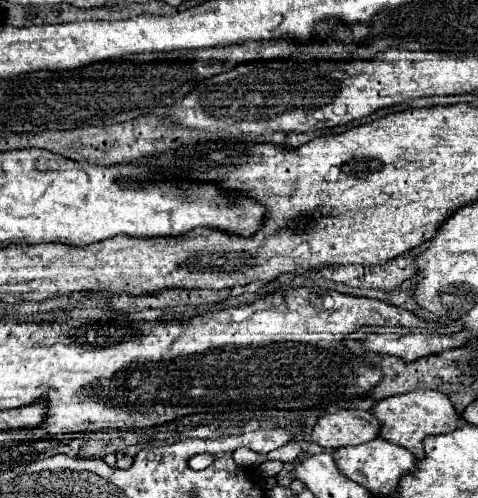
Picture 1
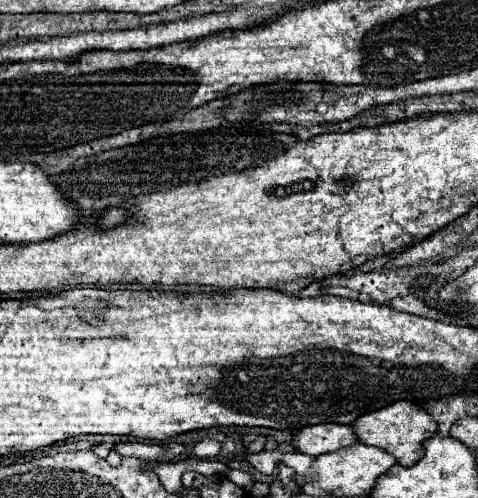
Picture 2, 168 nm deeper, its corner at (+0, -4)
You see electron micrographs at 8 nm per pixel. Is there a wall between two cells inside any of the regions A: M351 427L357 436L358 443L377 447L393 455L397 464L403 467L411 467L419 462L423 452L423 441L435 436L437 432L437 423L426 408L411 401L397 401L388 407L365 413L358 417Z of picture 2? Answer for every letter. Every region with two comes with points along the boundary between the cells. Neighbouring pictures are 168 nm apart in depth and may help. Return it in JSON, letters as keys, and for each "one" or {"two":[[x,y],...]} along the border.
{"A":"one"}

